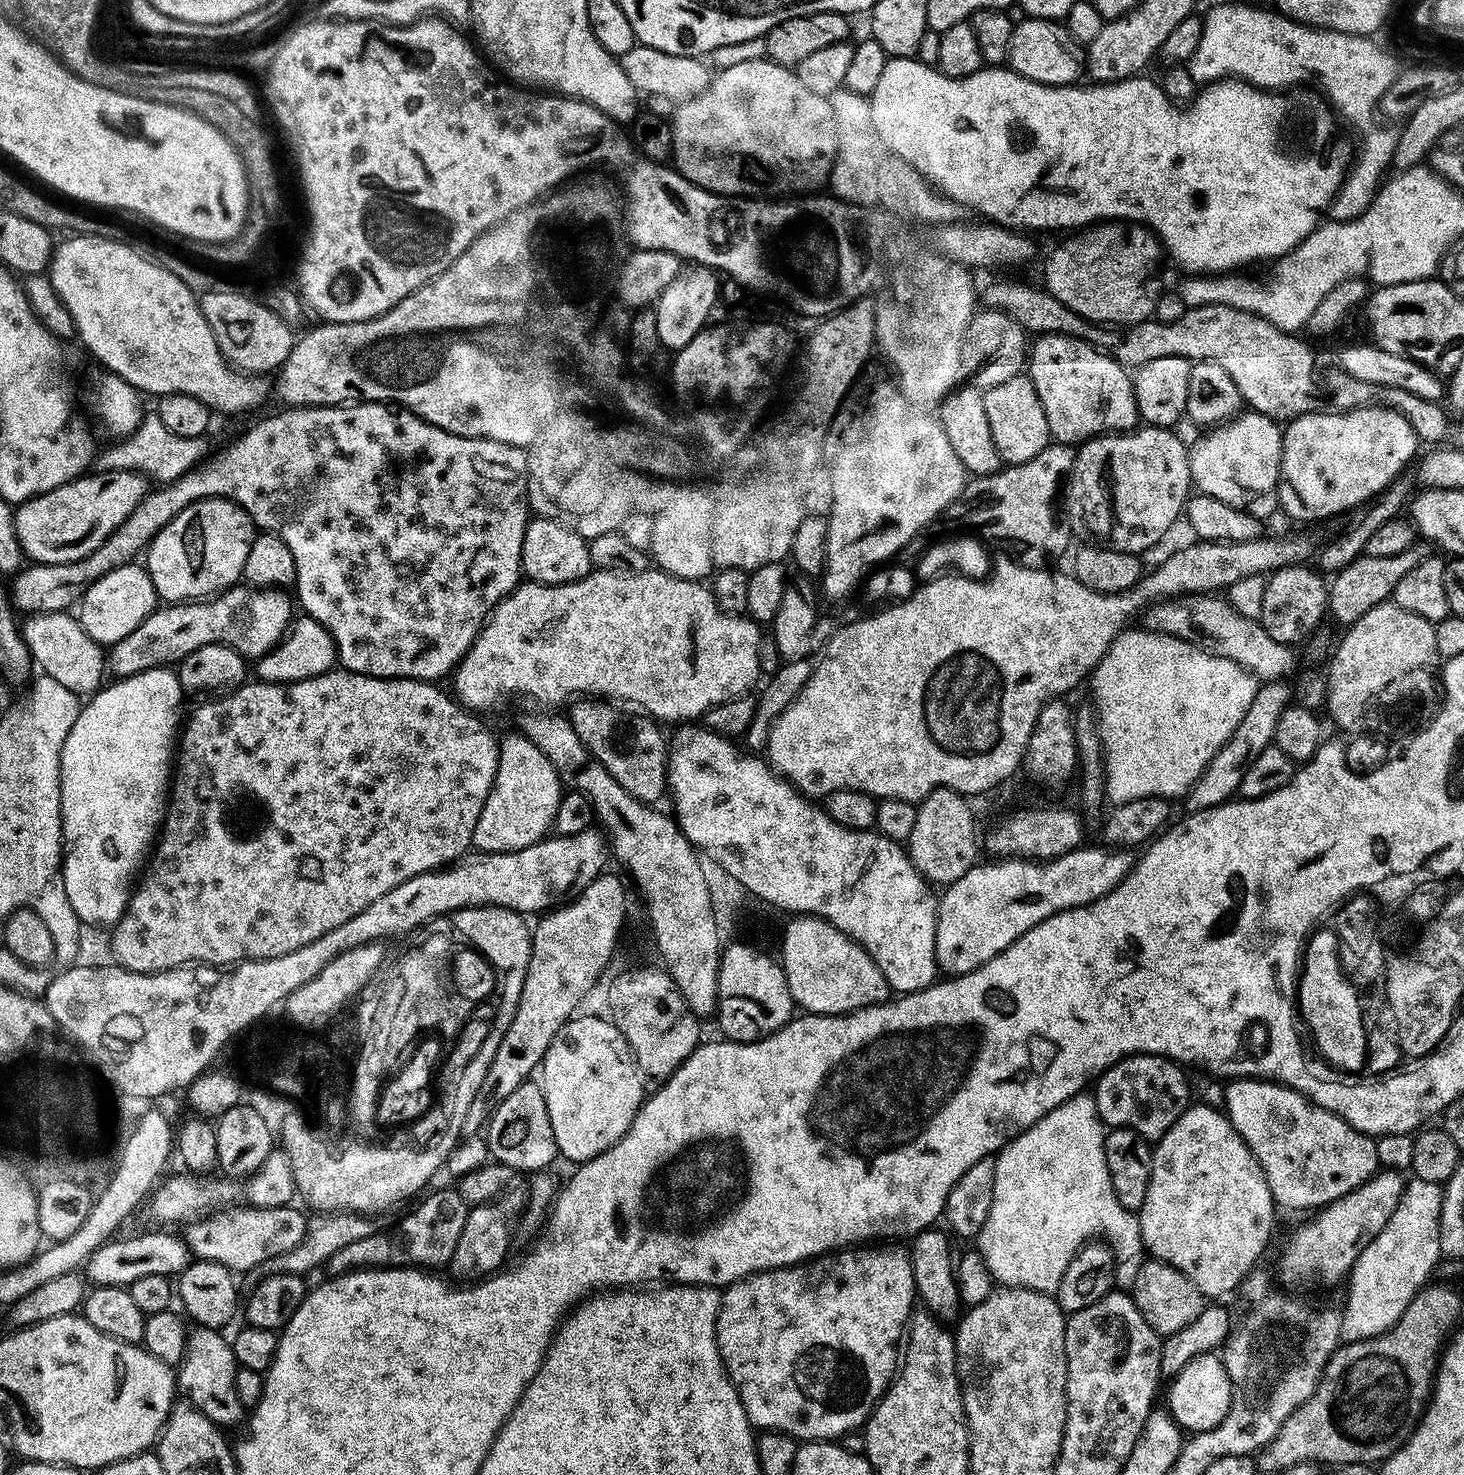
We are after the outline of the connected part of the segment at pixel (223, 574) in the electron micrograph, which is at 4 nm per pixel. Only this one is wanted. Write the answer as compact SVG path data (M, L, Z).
M199 500L171 520L148 543L146 567L157 597L165 605L207 600L243 577L246 554L258 535L252 519L232 500Z

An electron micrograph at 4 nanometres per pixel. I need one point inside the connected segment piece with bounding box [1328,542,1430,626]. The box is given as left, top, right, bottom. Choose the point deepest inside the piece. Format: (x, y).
(1367, 582)

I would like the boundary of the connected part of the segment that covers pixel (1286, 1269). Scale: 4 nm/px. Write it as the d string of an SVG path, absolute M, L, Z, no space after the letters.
M1387 1170L1377 1171L1362 1186L1358 1186L1350 1194L1346 1194L1343 1200L1333 1200L1332 1203L1324 1205L1315 1213L1316 1216L1309 1224L1304 1224L1289 1240L1280 1256L1280 1280L1287 1289L1295 1290L1297 1293L1304 1292L1307 1288L1332 1288L1335 1284L1343 1285L1350 1270L1356 1265L1356 1259L1360 1252L1369 1242L1390 1222L1390 1214L1398 1210L1398 1202L1404 1193L1406 1180L1401 1173L1389 1172Z

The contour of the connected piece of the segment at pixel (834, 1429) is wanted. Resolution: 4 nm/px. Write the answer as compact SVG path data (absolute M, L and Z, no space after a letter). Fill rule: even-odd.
M849 1246L831 1254L805 1260L803 1264L789 1264L787 1268L767 1268L764 1272L753 1272L723 1289L720 1312L716 1315L716 1345L724 1369L732 1379L732 1385L736 1388L753 1429L784 1433L800 1442L832 1442L857 1431L871 1416L876 1403L884 1397L884 1391L898 1371L898 1349L905 1339L918 1297L911 1255L905 1249L903 1252L900 1248L876 1247L880 1246Z

